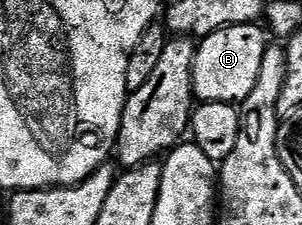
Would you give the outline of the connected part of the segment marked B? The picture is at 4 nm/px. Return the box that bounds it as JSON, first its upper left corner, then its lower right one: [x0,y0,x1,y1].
[193,24,267,105]

